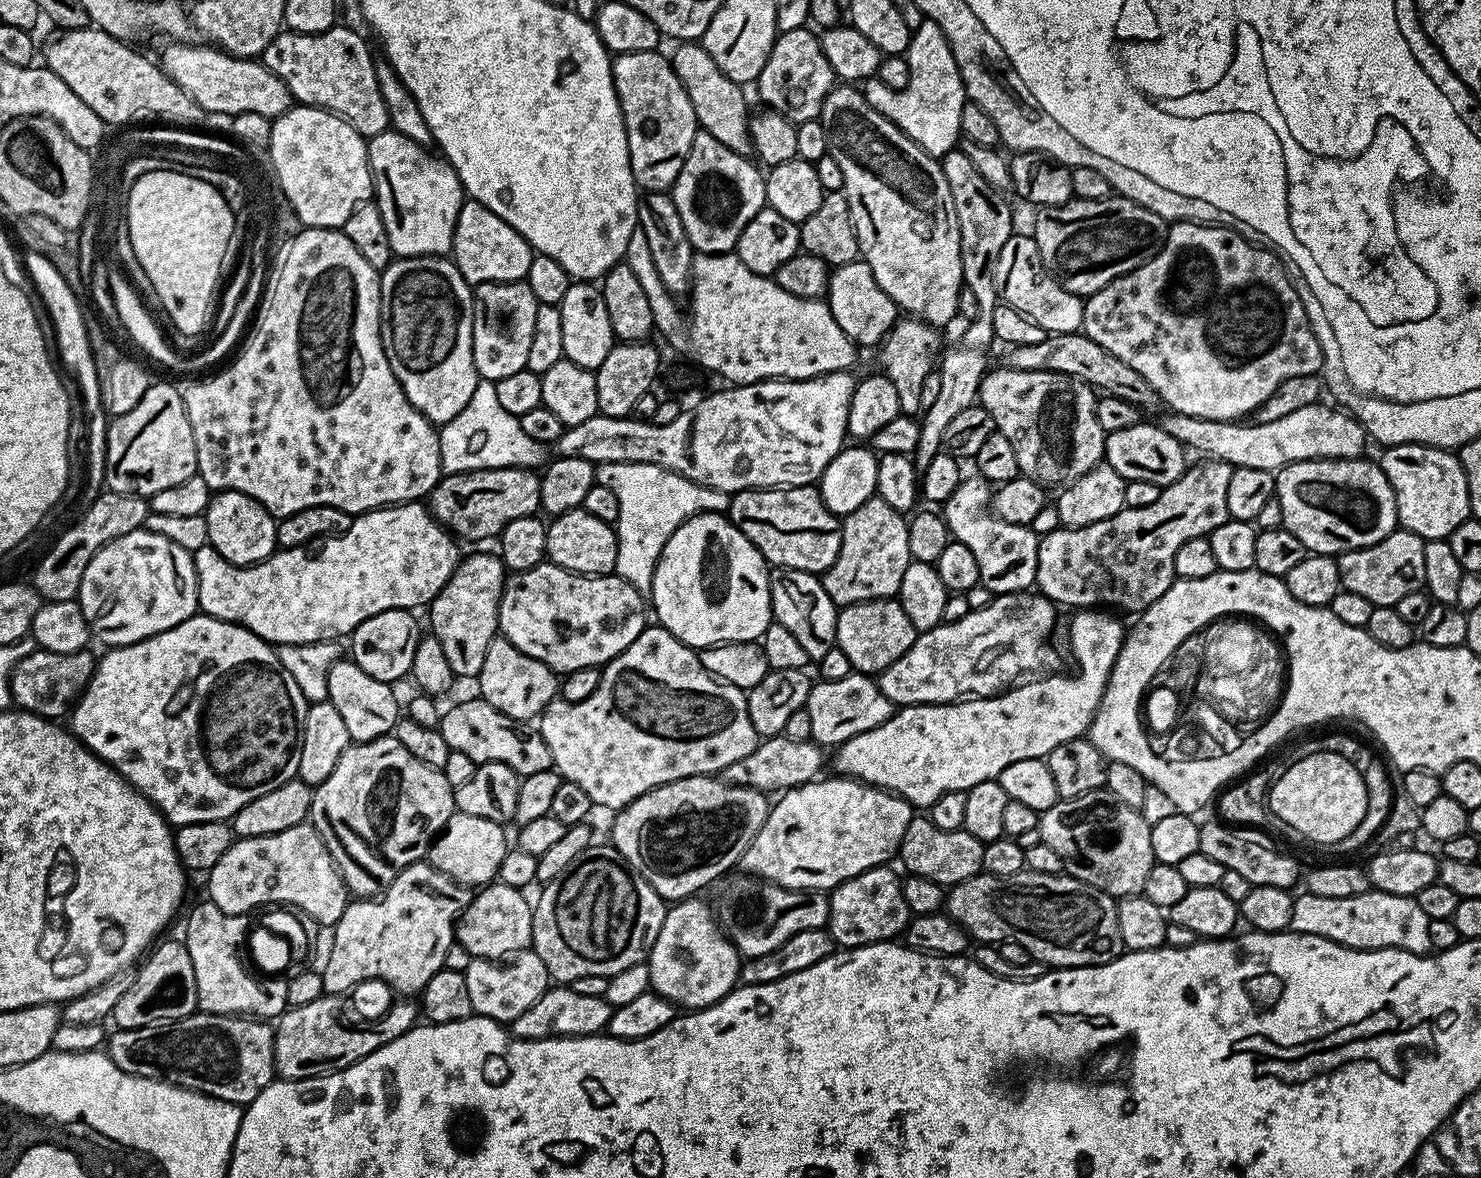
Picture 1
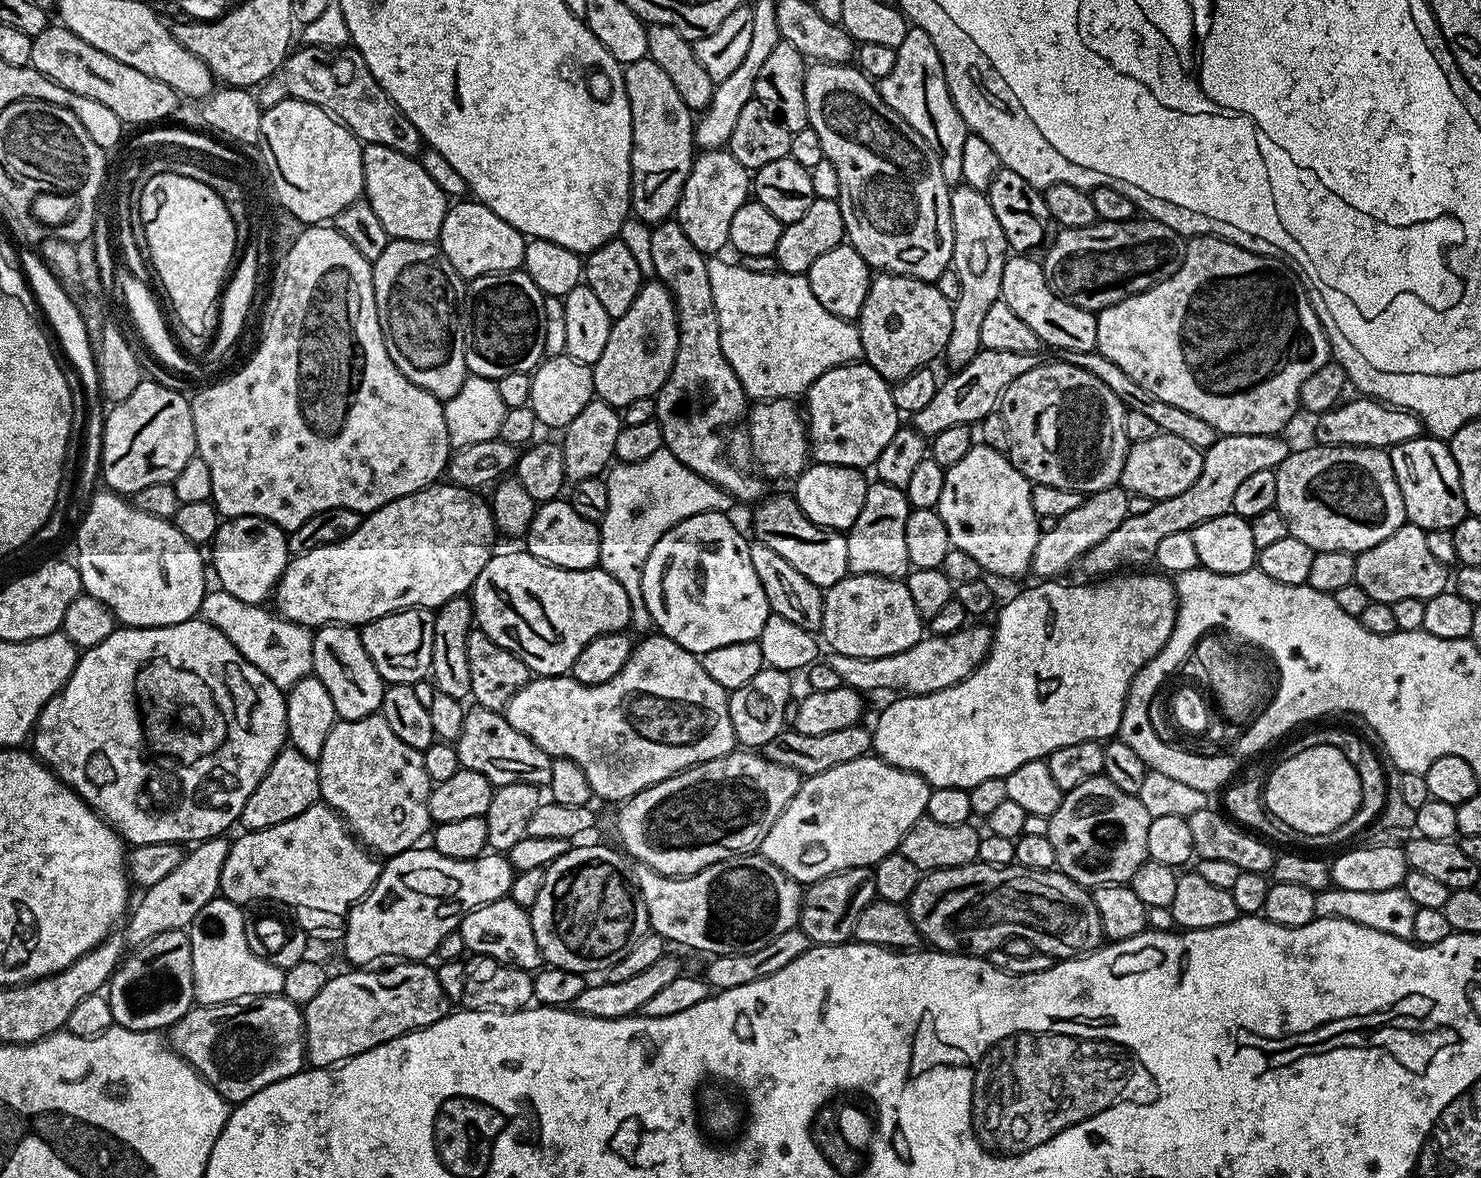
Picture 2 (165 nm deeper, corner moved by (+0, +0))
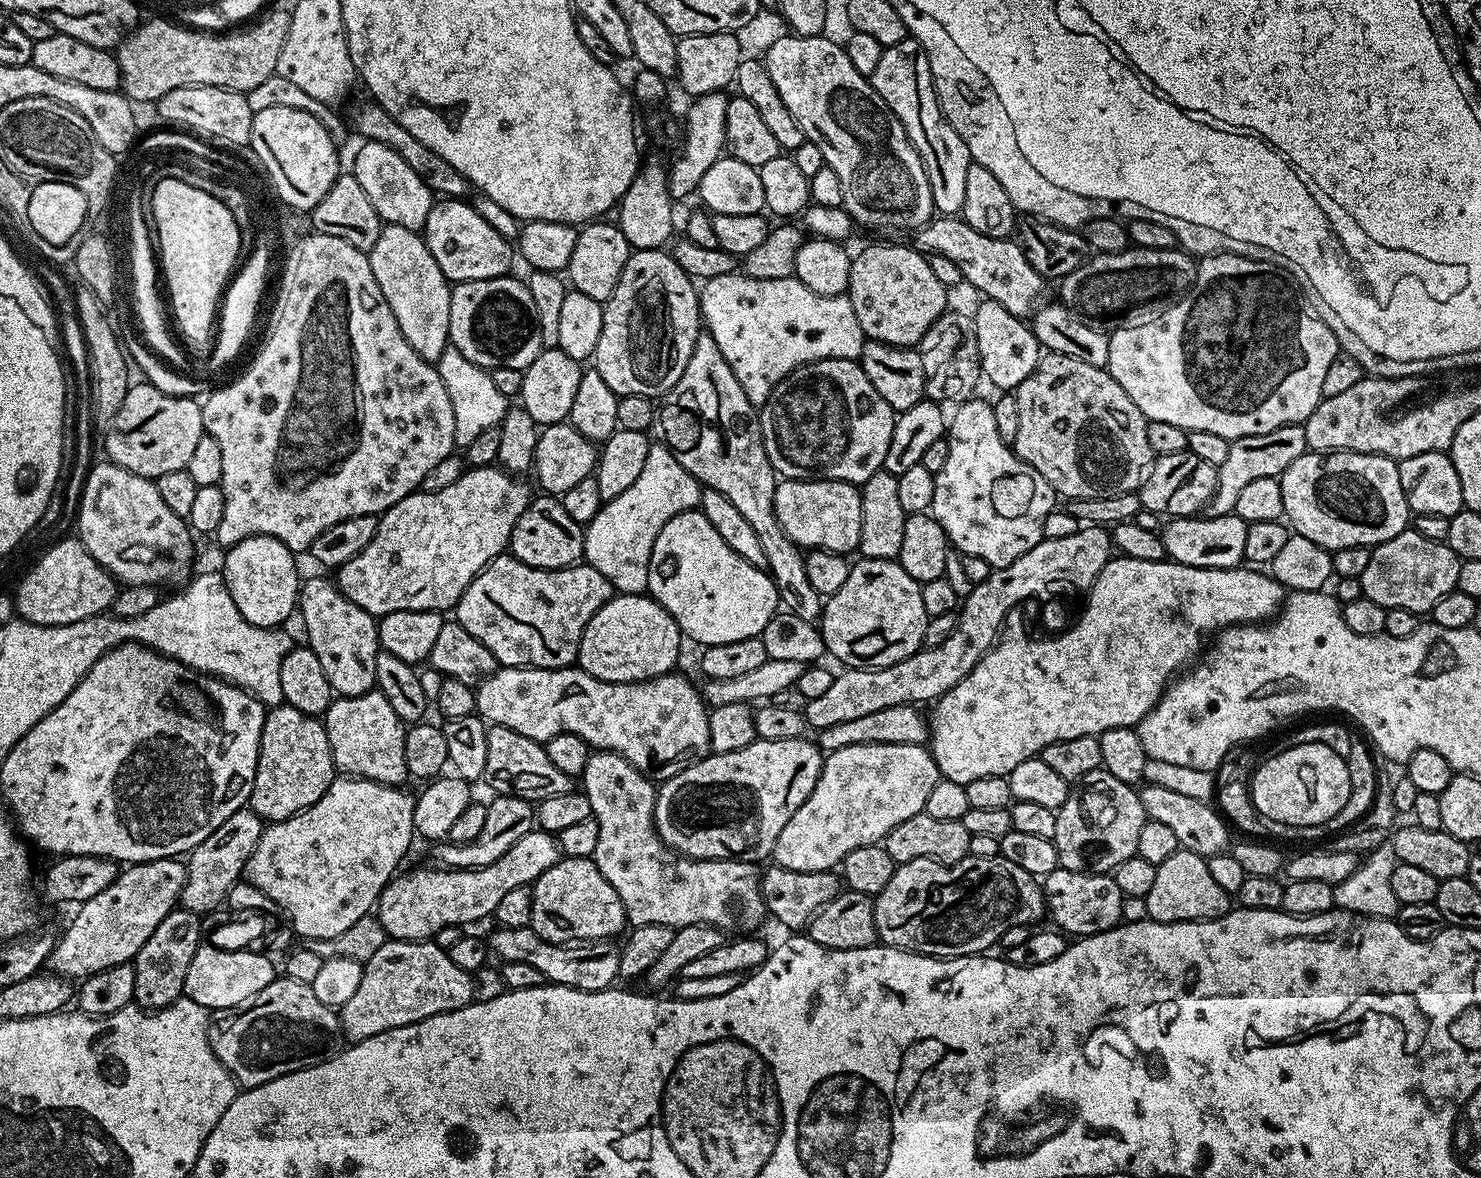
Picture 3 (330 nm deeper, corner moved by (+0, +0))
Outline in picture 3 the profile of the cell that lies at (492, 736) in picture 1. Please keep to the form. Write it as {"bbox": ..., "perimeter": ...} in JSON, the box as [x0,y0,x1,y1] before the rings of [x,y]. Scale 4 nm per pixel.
{"bbox":[484,727,573,802],"perimeter":[[[489,727],[486,740],[486,770],[484,780],[493,788],[493,793],[501,796],[517,796],[523,800],[539,802],[546,798],[554,798],[554,794],[566,794],[573,791],[573,777],[562,774],[554,762],[550,762],[550,754],[546,754],[544,744],[539,740],[531,740],[509,728]]]}

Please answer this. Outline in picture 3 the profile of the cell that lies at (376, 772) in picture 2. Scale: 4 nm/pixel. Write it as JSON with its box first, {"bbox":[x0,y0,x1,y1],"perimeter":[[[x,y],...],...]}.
{"bbox":[322,690,409,785],"perimeter":[[[378,690],[358,696],[333,699],[324,712],[322,723],[337,769],[345,776],[358,776],[379,784],[403,785],[409,779],[406,766],[405,721],[394,714],[394,706]]]}

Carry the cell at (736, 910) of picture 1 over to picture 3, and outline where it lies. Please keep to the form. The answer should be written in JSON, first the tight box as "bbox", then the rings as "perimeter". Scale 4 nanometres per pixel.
{"bbox":[582,751,766,934],"perimeter":[[[593,751],[586,762],[582,783],[582,791],[586,798],[590,798],[592,817],[598,822],[598,846],[594,857],[596,865],[598,870],[602,870],[602,878],[606,878],[606,882],[618,890],[625,921],[632,928],[661,924],[675,930],[682,926],[709,924],[724,929],[728,934],[752,934],[766,920],[760,889],[761,869],[747,860],[693,860],[691,856],[681,856],[664,844],[656,832],[652,817],[657,785],[643,776],[633,764],[626,762],[626,758],[617,752]]]}

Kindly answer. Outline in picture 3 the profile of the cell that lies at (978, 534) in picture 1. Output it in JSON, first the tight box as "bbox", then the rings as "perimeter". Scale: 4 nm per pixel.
{"bbox":[930,398,1058,569],"perimeter":[[[969,398],[963,403],[959,405],[955,410],[957,410],[956,413],[951,413],[950,419],[947,421],[946,424],[946,439],[948,442],[948,453],[946,454],[946,463],[942,465],[942,470],[940,472],[935,473],[936,481],[934,482],[934,498],[932,499],[932,506],[930,509],[930,514],[933,516],[934,519],[936,519],[937,522],[940,523],[942,526],[942,530],[945,534],[948,535],[948,543],[951,545],[953,549],[957,548],[957,553],[966,555],[966,556],[973,556],[974,558],[982,558],[986,561],[987,564],[991,564],[993,569],[998,568],[1005,568],[1010,562],[1014,562],[1018,558],[1022,558],[1022,554],[1026,554],[1026,550],[1034,550],[1034,546],[1038,546],[1038,542],[1042,539],[1045,539],[1043,534],[1043,523],[1046,521],[1046,516],[1051,514],[1053,510],[1057,507],[1056,500],[1058,501],[1058,493],[1052,489],[1050,486],[1050,482],[1046,482],[1046,478],[1042,478],[1042,474],[1038,474],[1038,470],[1034,470],[1032,467],[1029,466],[1029,464],[1025,460],[1020,460],[1016,457],[1015,451],[1007,444],[1006,442],[1002,442],[1002,438],[998,434],[998,426],[994,422],[994,410],[992,409],[992,404],[989,403],[989,401],[984,400],[976,400],[977,398]]]}

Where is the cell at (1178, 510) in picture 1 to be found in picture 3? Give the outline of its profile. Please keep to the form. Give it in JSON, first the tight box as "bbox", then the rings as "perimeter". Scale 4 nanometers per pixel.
{"bbox":[1206,424,1309,516],"perimeter":[[[1287,424],[1278,430],[1270,430],[1270,434],[1254,434],[1246,438],[1238,438],[1230,443],[1230,454],[1226,454],[1226,462],[1216,470],[1216,489],[1212,501],[1206,509],[1210,516],[1227,516],[1235,513],[1238,497],[1243,488],[1257,478],[1279,478],[1283,472],[1305,452],[1309,451],[1303,424]]]}

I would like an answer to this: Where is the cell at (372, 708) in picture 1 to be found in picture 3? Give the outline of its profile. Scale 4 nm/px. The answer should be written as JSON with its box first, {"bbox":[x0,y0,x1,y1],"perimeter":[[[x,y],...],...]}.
{"bbox":[298,576,381,697],"perimeter":[[[312,576],[303,581],[298,601],[298,616],[304,619],[304,632],[308,635],[307,647],[318,654],[318,662],[322,662],[322,671],[330,682],[333,693],[337,697],[358,696],[376,688],[376,653],[381,651],[380,629],[377,617],[371,616],[362,606],[354,606],[342,595],[331,579],[324,576]]]}

